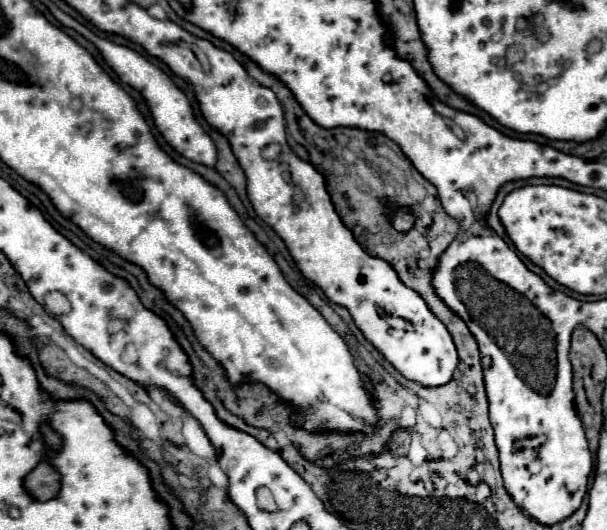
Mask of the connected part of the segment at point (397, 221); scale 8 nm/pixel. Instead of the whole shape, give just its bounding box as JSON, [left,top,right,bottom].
[394,208,414,232]

